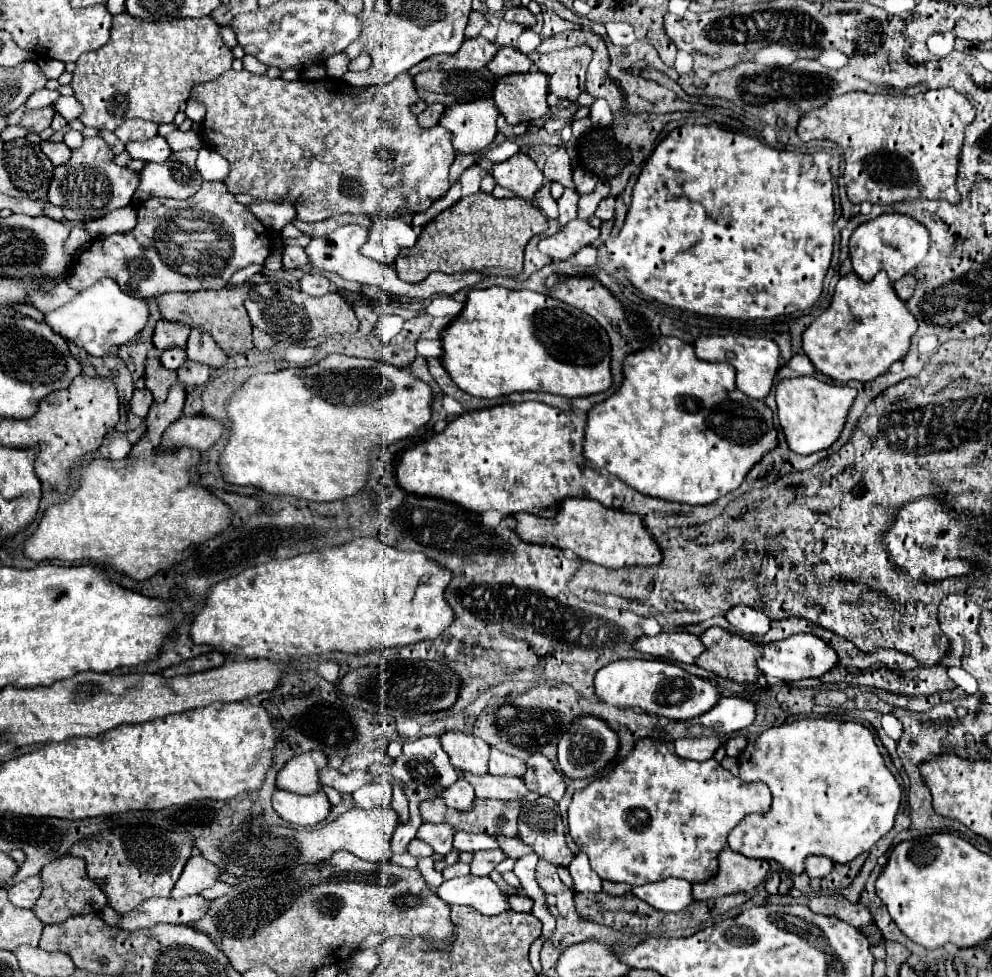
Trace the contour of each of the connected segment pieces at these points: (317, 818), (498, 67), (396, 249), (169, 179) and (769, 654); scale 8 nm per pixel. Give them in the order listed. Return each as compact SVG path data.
M276 789L272 795L272 805L274 805L274 811L286 823L300 825L300 827L318 825L330 813L330 803L324 791L314 793L312 797L304 797L304 795Z
M502 47L496 57L488 63L488 69L492 69L492 73L498 73L498 77L512 73L528 73L530 67L532 59L514 47Z
M374 217L374 225L368 233L368 241L362 245L360 253L392 267L402 249L410 249L416 243L416 233L404 219L394 217Z
M186 149L172 153L164 163L146 163L140 171L140 185L132 203L142 203L148 197L184 199L196 193L202 185L202 175L196 169L196 151Z
M798 633L796 637L788 637L784 641L774 641L772 645L764 645L764 655L760 659L760 671L770 679L780 679L786 683L810 679L810 677L822 677L824 673L838 667L838 655L832 647L828 647L824 641L820 641L816 635L810 633Z

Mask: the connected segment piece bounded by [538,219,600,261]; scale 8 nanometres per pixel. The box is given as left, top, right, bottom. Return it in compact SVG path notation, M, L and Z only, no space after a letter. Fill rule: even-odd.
M574 219L568 225L564 225L556 235L542 239L538 243L538 249L548 257L552 257L554 261L564 261L572 257L576 251L580 251L582 247L594 243L598 235L600 235L600 229L592 227L588 221Z

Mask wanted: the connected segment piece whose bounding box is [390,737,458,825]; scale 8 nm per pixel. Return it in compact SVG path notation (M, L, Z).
M420 737L416 741L404 743L402 755L390 765L390 775L404 783L404 793L410 803L410 821L414 821L416 825L422 823L418 805L422 801L430 799L434 791L440 791L440 789L456 783L456 779L458 779L456 769L452 769L452 765L448 765L448 755L444 753L438 737Z

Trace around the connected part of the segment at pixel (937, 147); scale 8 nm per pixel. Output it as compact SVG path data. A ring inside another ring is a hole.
M946 87L936 91L918 93L912 97L896 97L896 95L870 95L864 91L852 91L838 97L828 99L820 109L808 111L798 123L798 137L802 141L812 139L828 139L842 147L846 157L846 191L852 203L874 203L874 205L892 205L906 199L944 199L952 205L960 201L960 193L956 189L956 175L962 151L962 139L966 127L974 121L974 107L970 101Z

